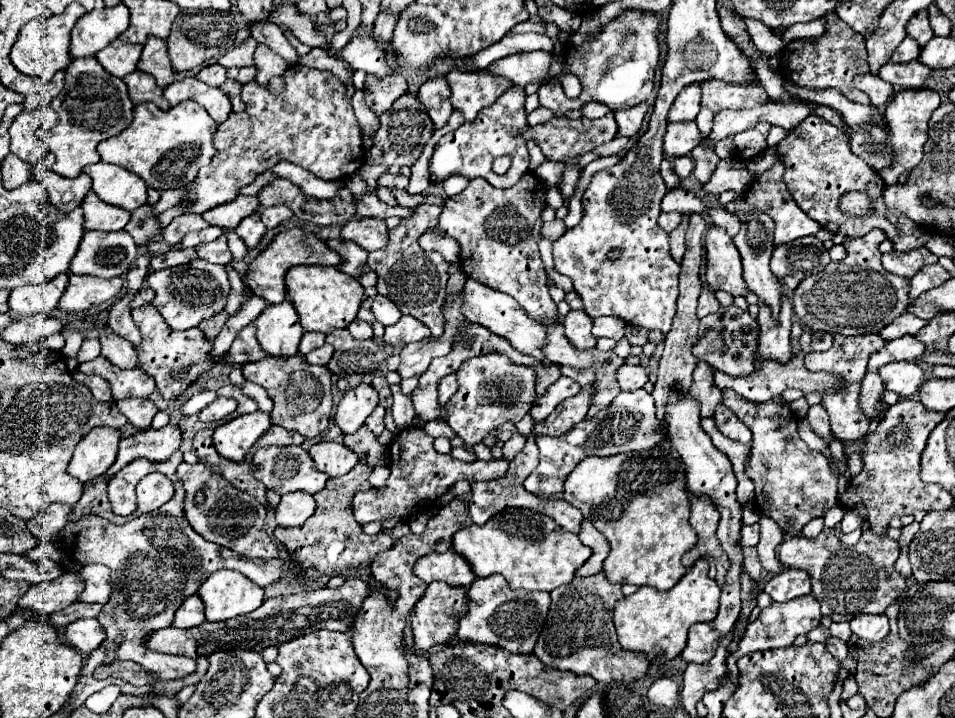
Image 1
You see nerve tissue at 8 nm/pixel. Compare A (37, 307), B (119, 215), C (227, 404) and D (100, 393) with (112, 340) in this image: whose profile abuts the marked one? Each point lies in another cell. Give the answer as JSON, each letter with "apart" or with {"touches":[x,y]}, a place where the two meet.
{"A":"apart","B":"apart","C":"apart","D":"apart"}

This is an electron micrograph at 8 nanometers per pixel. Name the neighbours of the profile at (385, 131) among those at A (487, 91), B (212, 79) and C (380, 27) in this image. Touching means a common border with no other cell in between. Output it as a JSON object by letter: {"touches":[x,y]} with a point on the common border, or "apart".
{"A":"apart","B":"apart","C":"apart"}

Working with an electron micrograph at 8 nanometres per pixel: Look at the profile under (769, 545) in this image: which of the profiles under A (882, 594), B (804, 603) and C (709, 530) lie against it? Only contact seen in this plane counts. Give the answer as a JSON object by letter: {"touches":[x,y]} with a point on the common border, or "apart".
{"A":{"touches":[776,552]},"B":"apart","C":"apart"}

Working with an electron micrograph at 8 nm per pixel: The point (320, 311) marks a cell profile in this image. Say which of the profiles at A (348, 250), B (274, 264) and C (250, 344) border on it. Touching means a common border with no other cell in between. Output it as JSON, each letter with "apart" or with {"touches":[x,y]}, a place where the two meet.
{"A":{"touches":[346,273]},"B":{"touches":[302,265]},"C":"apart"}

